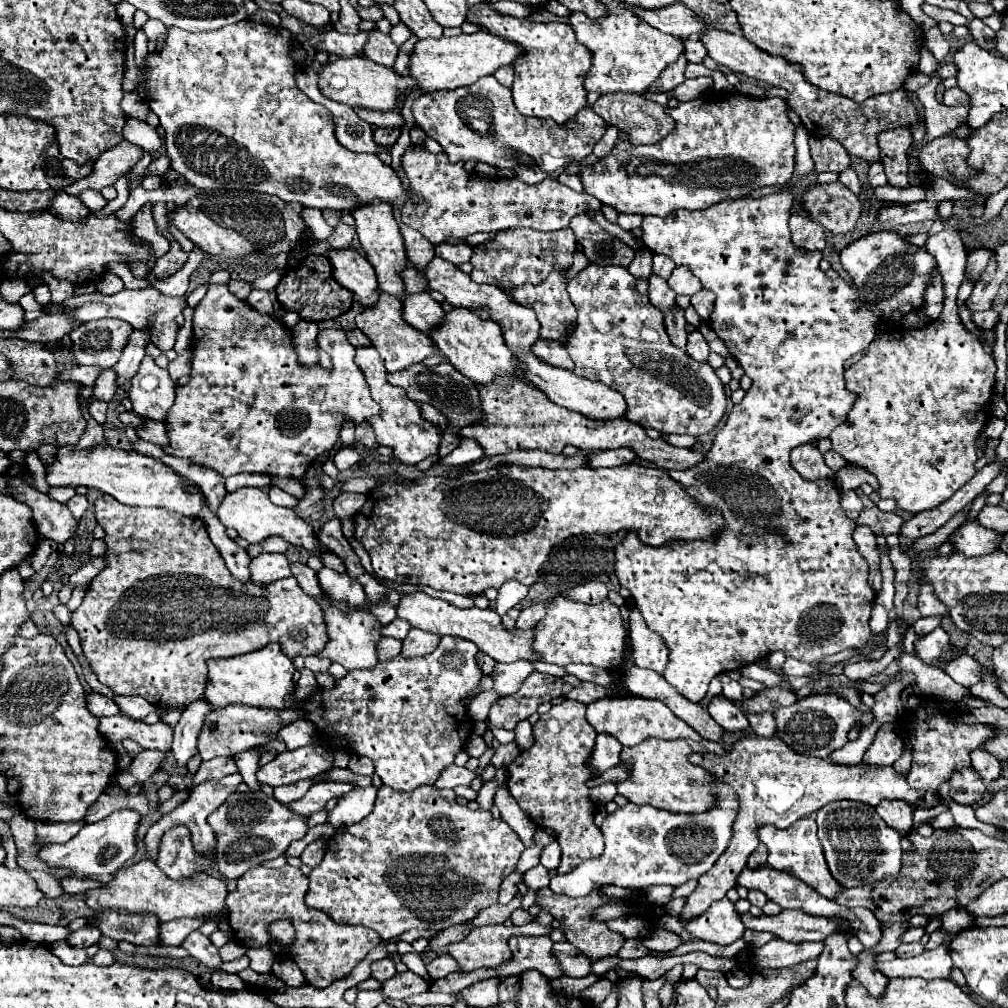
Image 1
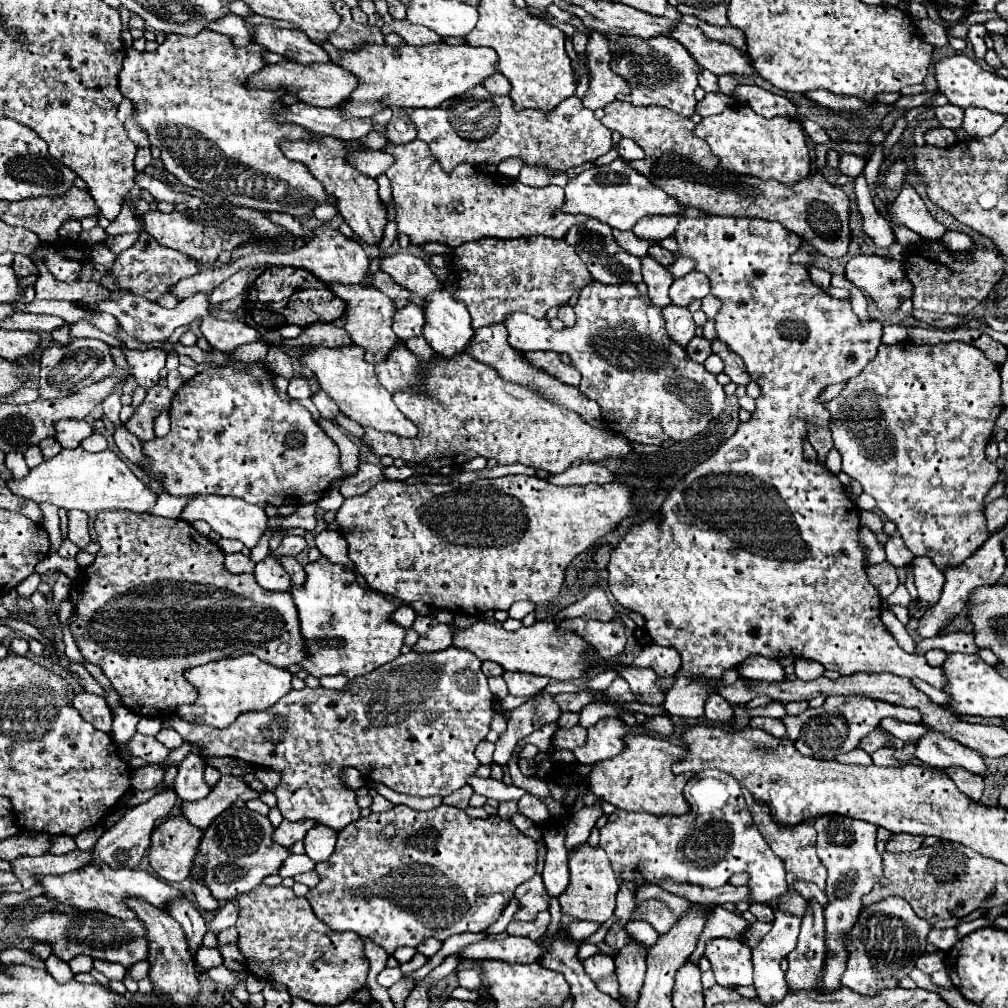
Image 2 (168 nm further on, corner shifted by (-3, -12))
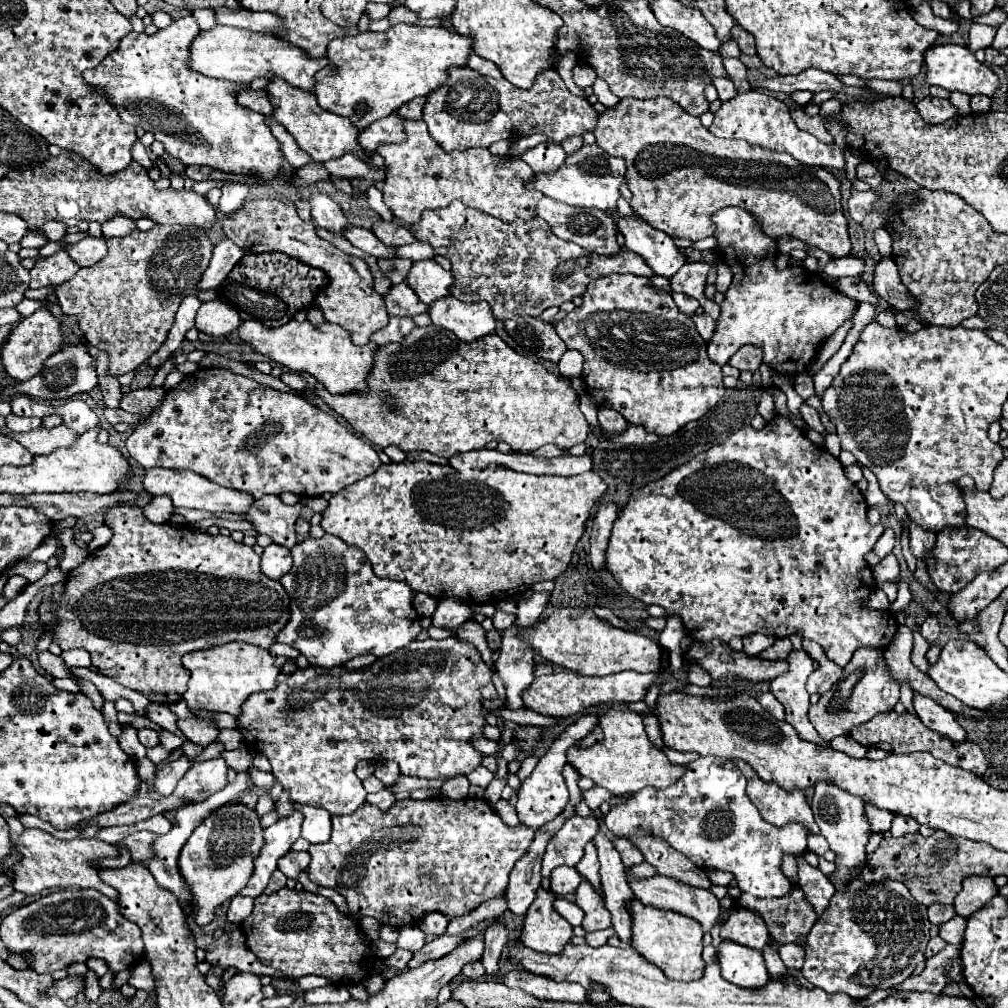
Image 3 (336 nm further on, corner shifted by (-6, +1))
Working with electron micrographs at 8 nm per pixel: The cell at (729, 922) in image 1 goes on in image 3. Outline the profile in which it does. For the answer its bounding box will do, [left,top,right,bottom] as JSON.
[718,940,768,988]

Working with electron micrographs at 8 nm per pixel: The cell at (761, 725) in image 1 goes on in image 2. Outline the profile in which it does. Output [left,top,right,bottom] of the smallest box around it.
[751,717,785,737]

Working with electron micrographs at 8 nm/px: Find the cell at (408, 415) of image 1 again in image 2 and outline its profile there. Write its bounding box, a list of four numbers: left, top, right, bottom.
[299,345,417,437]

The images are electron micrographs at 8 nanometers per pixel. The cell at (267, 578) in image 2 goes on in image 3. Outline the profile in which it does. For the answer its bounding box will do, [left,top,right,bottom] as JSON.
[262,544,292,580]

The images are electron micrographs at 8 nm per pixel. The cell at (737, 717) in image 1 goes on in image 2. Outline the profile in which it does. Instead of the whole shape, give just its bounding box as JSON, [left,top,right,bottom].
[705,695,733,721]

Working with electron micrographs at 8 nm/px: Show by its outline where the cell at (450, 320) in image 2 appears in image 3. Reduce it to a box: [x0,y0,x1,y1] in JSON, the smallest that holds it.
[406,260,454,306]

